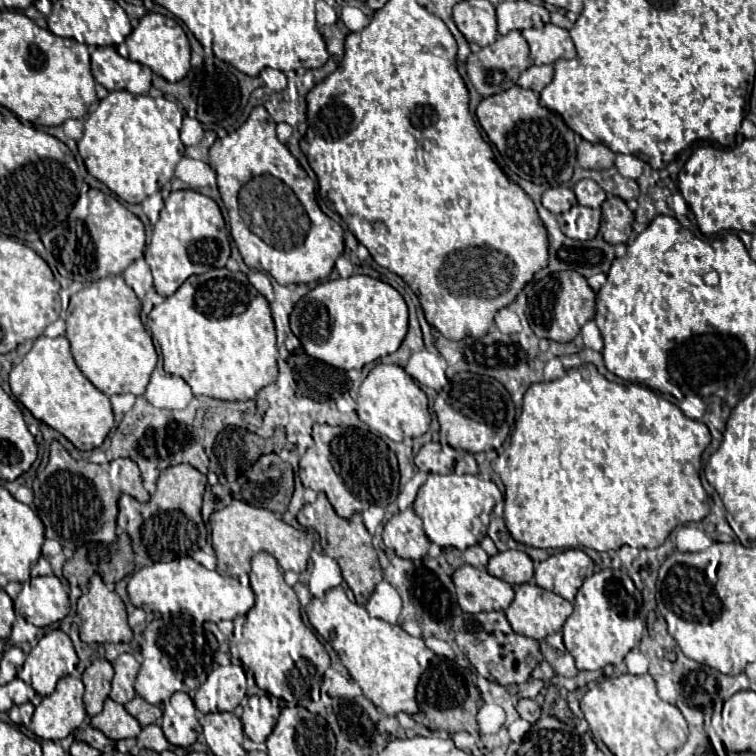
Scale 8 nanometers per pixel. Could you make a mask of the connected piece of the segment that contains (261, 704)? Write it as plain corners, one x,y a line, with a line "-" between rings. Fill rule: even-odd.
248,697
246,705
244,705
244,715
242,715
242,725
244,725
244,733
260,743
266,741
266,737
272,733
274,725
278,719
278,709
272,707
270,699
264,697

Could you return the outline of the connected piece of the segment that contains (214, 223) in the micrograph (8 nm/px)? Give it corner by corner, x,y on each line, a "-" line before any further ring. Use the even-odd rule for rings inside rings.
172,191
166,199
160,219
152,229
152,241
146,249
146,263
154,275
154,287
162,297
172,295
190,275
202,275
210,269
224,267
230,257
230,241
224,217
214,199
192,191

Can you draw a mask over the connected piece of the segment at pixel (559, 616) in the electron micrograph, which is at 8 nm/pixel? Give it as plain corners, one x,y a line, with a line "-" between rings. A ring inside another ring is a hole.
536,583
518,585
516,597
506,609
512,629
536,641
542,641
550,633
558,633
570,615
570,601
538,587

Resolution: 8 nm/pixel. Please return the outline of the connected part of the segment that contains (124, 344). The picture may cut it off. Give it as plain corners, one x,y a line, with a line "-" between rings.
120,275
98,279
86,289
80,287
80,281
65,278
60,287
60,302
70,300
66,315
66,337
78,369
108,397
122,393
140,397
146,391
150,373
158,363
158,353
150,333
140,321
140,301
132,287
128,287

